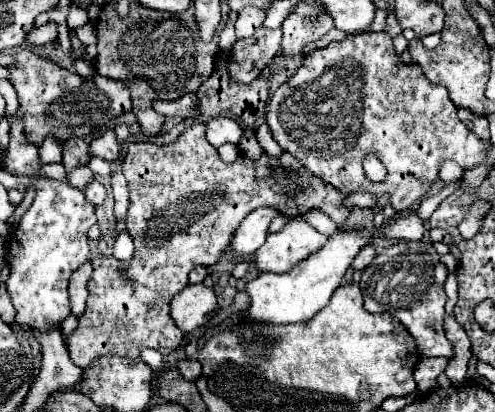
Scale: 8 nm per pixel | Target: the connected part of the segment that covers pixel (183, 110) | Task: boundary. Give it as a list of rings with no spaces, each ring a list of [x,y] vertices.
[[[183,93],[177,101],[155,101],[155,109],[161,115],[167,117],[179,117],[182,119],[195,117],[195,109],[199,105],[198,98],[193,93]]]

